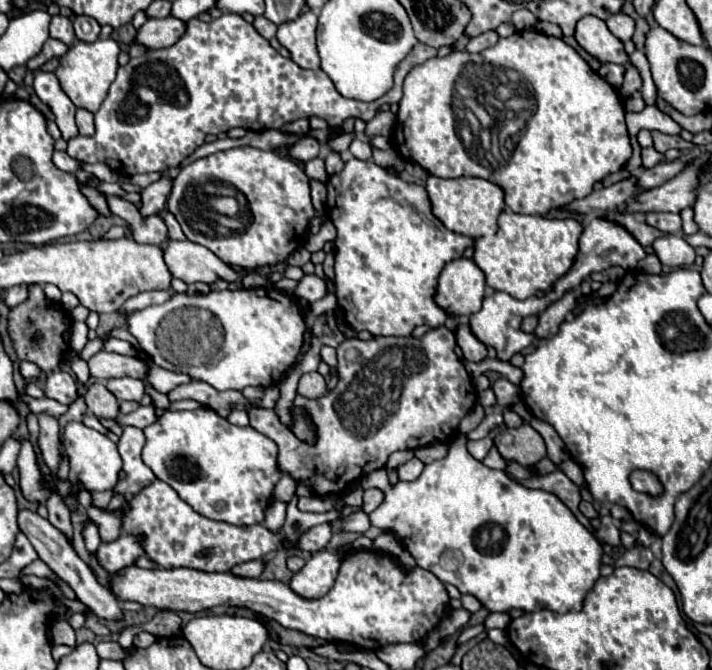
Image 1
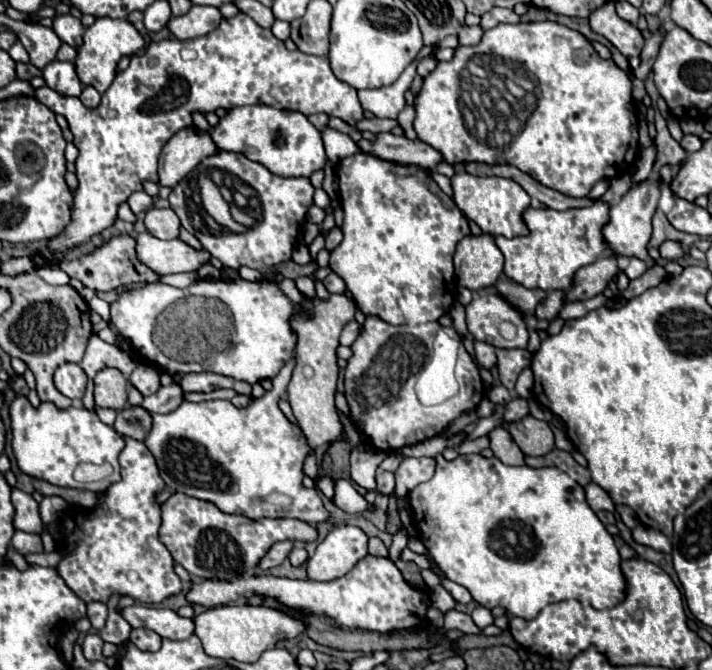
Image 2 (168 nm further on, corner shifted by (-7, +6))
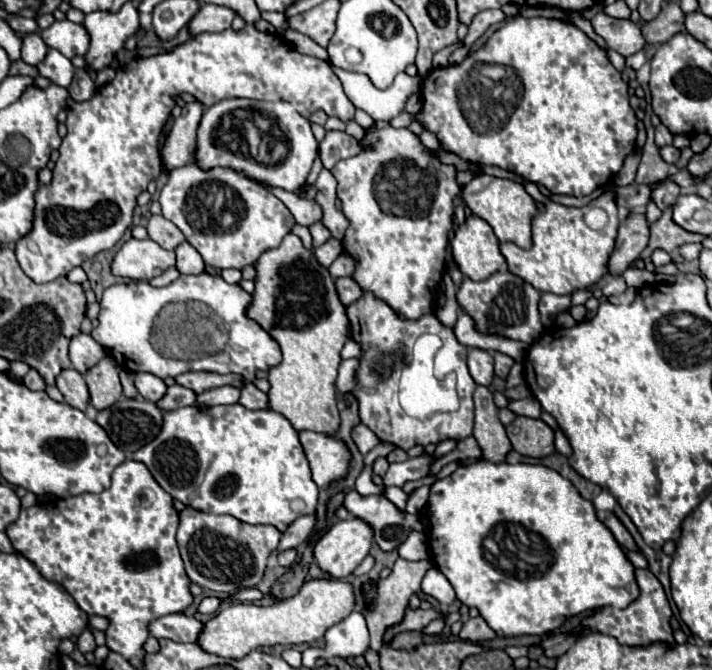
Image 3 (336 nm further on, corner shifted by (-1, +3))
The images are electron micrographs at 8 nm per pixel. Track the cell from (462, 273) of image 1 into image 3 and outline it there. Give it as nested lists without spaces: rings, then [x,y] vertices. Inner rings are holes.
[[[470,215],[458,227],[452,241],[452,251],[458,269],[474,281],[488,279],[504,265],[504,257],[500,253],[492,227],[474,215]]]

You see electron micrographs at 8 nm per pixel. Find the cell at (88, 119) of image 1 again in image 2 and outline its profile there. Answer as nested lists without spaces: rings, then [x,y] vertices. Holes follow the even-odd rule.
[[[84,86],[80,100],[88,106],[88,108],[96,108],[100,104],[100,92],[94,86]]]

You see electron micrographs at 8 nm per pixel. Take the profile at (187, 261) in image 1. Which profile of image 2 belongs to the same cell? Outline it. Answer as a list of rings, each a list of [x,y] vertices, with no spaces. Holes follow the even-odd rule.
[[[150,232],[136,236],[136,256],[156,274],[174,274],[174,272],[194,272],[210,260],[208,252],[192,252],[188,244],[180,238],[160,240]]]

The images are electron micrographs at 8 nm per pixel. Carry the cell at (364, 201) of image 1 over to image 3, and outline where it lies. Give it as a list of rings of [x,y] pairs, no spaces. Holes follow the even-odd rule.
[[[372,129],[360,141],[364,151],[356,157],[342,159],[332,167],[332,175],[338,181],[338,199],[342,201],[342,213],[350,221],[342,239],[342,251],[354,259],[352,279],[364,293],[372,293],[382,299],[402,319],[420,319],[434,309],[434,289],[440,285],[446,263],[448,231],[452,227],[452,197],[458,195],[456,169],[440,163],[408,129]]]

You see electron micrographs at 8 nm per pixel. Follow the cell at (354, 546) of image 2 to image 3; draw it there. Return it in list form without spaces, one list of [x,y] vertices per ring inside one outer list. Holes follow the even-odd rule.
[[[362,519],[334,523],[316,543],[314,559],[330,579],[346,579],[368,555],[372,529]]]

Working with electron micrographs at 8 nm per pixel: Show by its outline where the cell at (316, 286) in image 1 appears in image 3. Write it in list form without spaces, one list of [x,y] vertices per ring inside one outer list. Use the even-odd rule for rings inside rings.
[[[338,277],[336,287],[338,287],[338,297],[342,299],[344,305],[350,305],[362,297],[362,289],[352,277]]]

